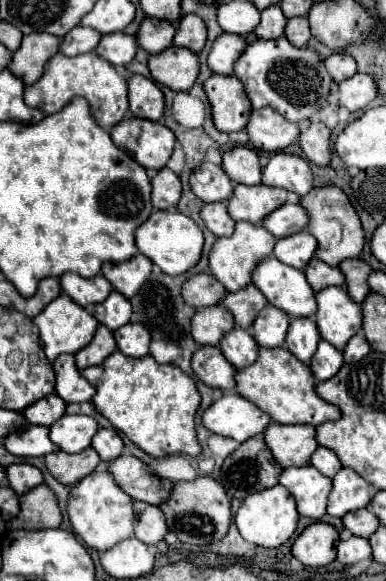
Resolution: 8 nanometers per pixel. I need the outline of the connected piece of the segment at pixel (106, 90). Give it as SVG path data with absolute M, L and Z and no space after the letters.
M89 52L85 56L73 56L73 58L63 56L63 54L53 56L53 60L49 60L49 64L45 64L45 72L43 72L41 80L37 80L35 84L25 88L25 104L41 110L45 116L59 112L73 96L83 96L89 102L93 120L107 132L119 120L123 120L127 106L129 106L125 78L121 78L115 72L115 68L107 60L99 58L95 52Z

